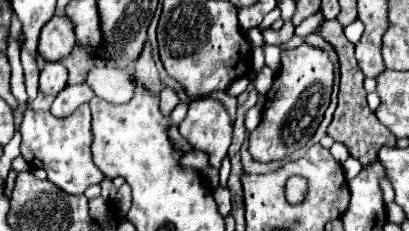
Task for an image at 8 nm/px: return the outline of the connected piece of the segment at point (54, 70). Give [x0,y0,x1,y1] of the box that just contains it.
[40,62,68,96]

